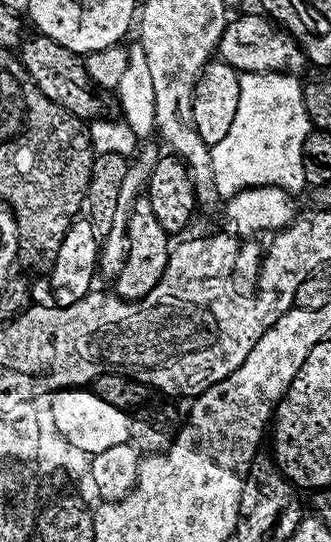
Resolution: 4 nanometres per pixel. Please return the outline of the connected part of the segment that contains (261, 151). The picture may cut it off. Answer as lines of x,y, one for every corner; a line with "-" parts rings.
267,71
266,73
243,72
240,76
240,92
238,93
238,113
234,113
234,122
226,137
212,146
212,164
214,165
214,185
217,196
221,200
233,199
240,191
251,187
280,187
286,192
297,193
305,190
302,173
302,145
309,131
313,130
308,120
304,104
304,87
297,76

